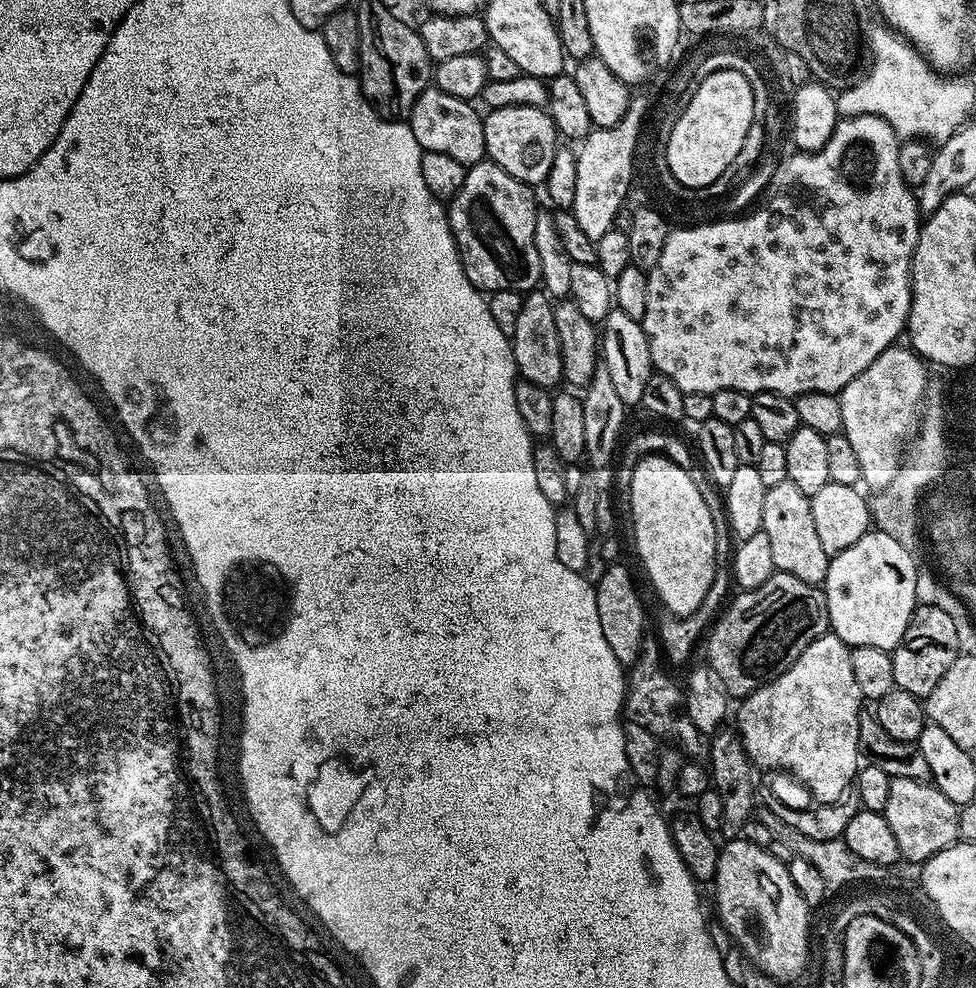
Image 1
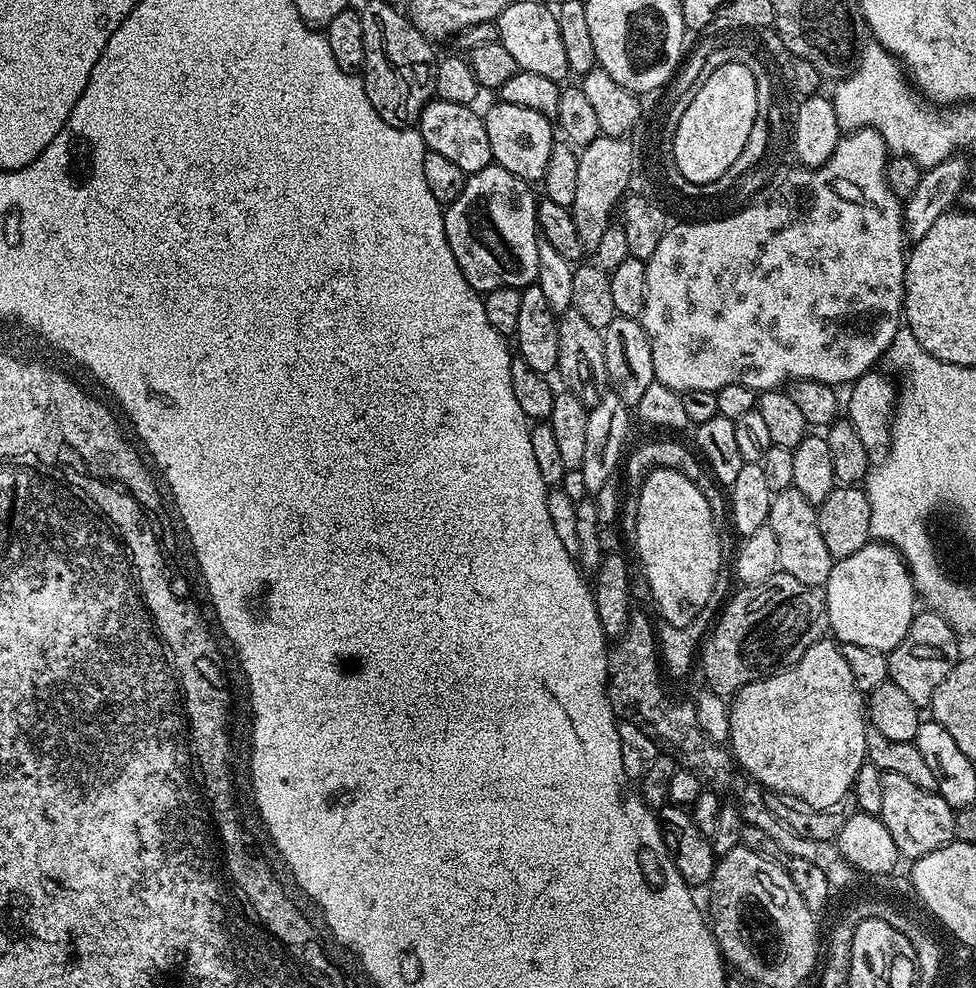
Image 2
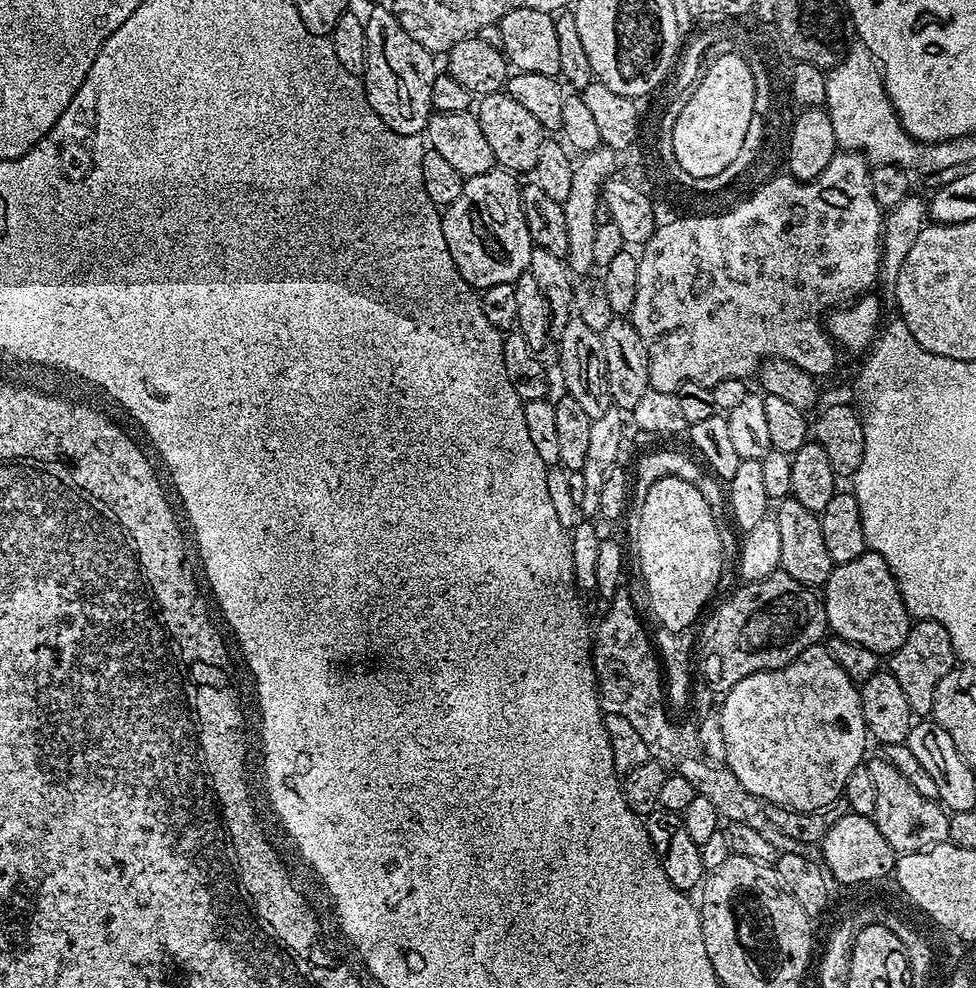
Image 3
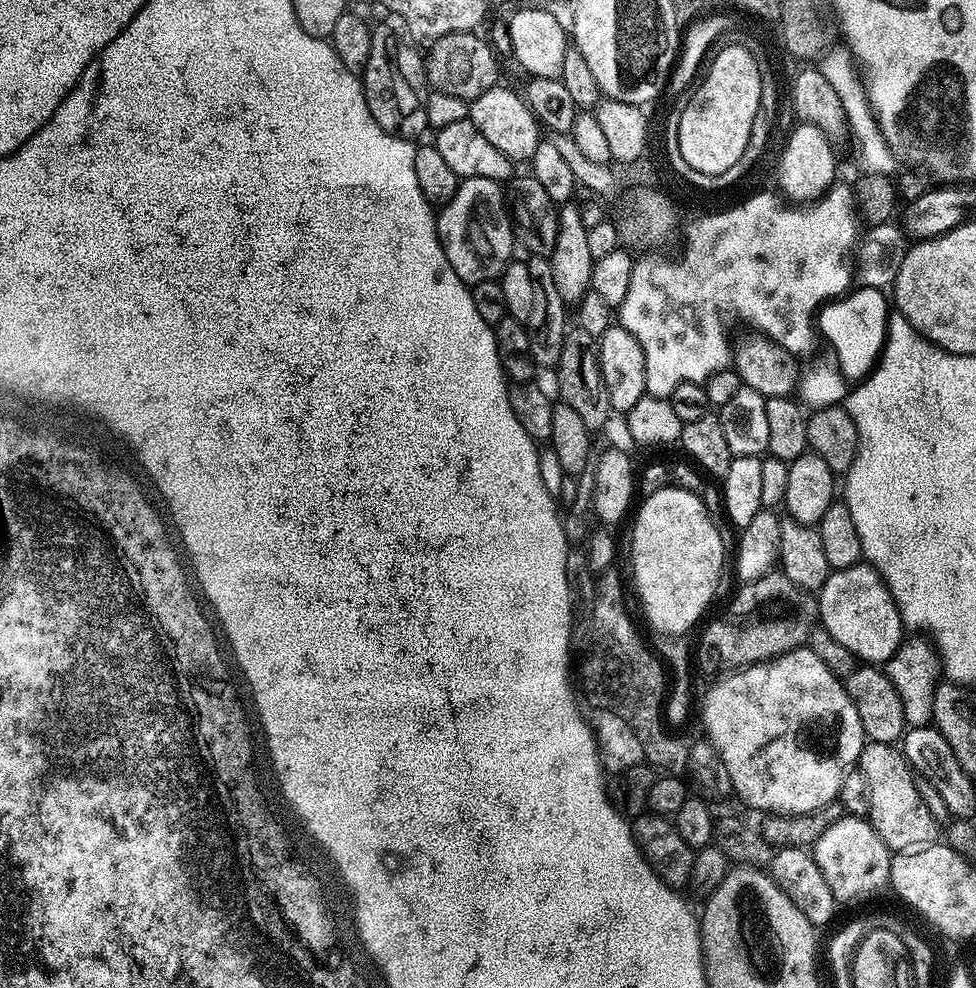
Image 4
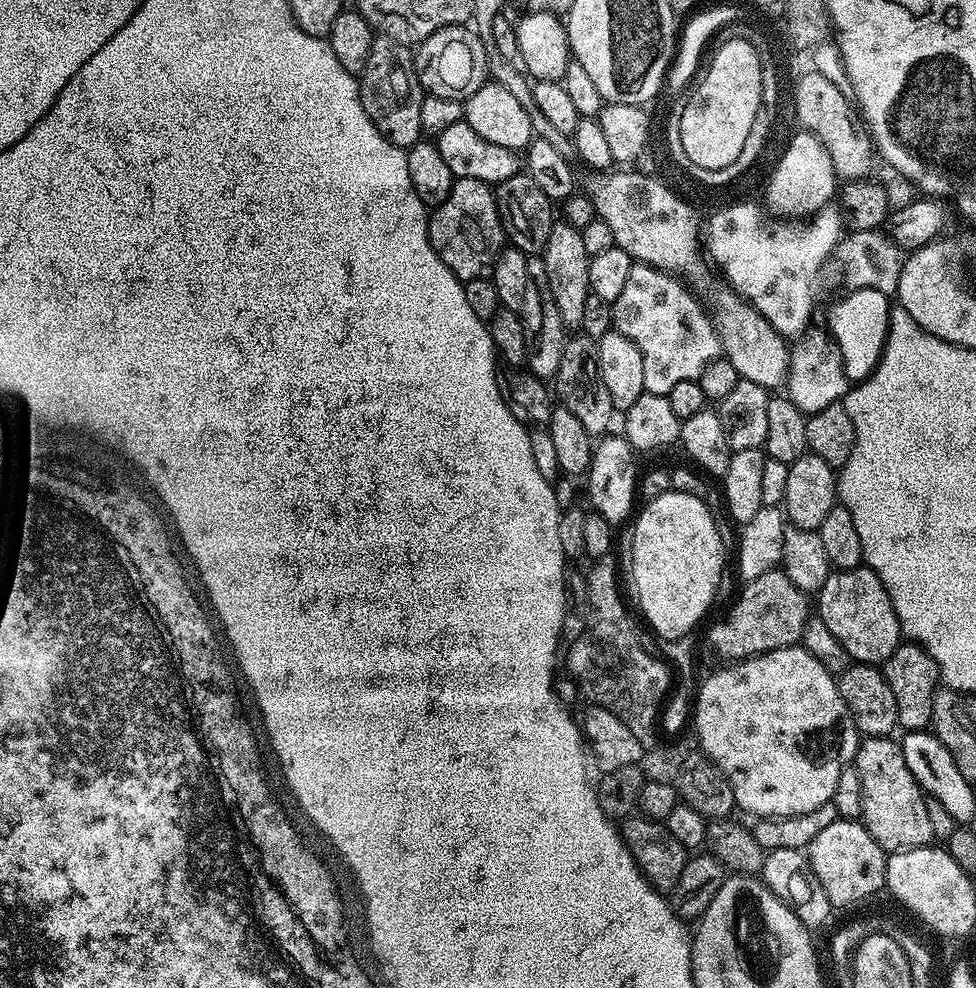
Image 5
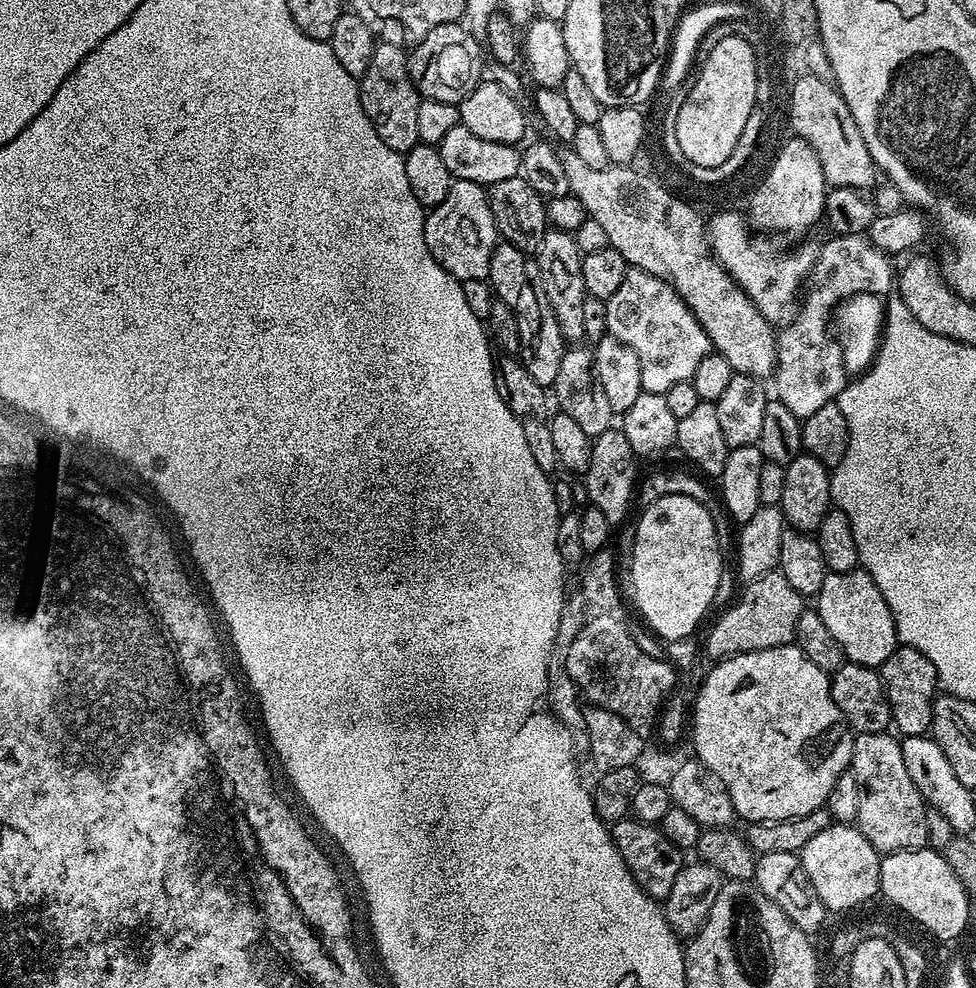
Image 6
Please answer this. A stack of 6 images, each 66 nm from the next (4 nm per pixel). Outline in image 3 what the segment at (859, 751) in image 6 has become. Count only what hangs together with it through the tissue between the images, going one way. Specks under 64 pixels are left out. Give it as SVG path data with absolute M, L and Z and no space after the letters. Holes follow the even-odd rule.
M869 759L867 765L878 790L878 807L874 809L872 819L876 821L878 830L882 830L882 838L890 842L897 854L924 852L947 841L949 813L937 801L922 798L922 794L918 794L918 790L914 790L908 779L888 760Z

